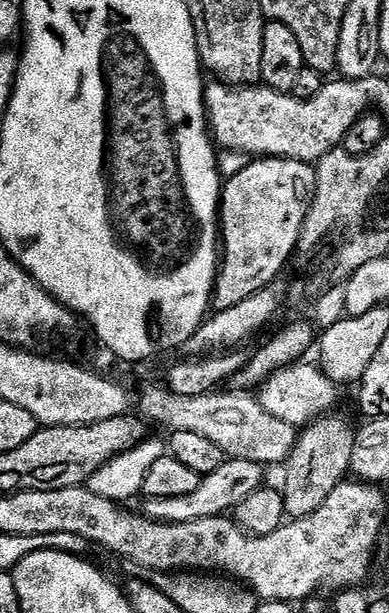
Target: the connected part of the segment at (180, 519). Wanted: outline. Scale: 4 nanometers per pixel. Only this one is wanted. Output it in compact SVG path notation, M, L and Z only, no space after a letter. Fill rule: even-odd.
M227 459L215 471L204 474L199 483L199 488L191 491L191 495L179 495L175 499L148 498L144 503L144 516L152 521L163 523L191 523L191 519L211 519L228 514L236 510L243 499L255 495L265 484L266 466L259 462L236 461Z

